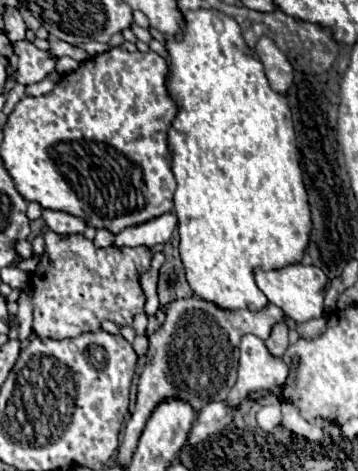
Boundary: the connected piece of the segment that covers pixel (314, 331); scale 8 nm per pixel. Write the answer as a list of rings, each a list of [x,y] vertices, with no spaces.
[[[288,318],[288,326],[290,328],[298,328],[298,332],[300,332],[300,336],[304,336],[304,338],[314,338],[314,336],[320,336],[322,332],[324,332],[324,328],[326,328],[326,318],[314,318],[314,320],[308,320],[308,322],[304,322],[304,324],[294,324],[290,318]]]

